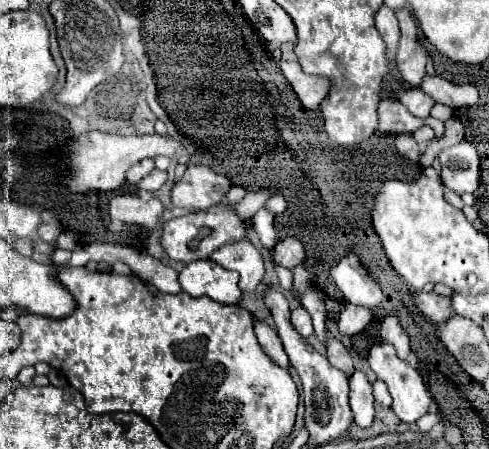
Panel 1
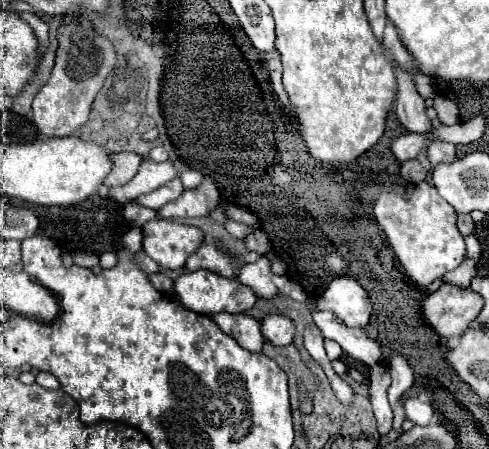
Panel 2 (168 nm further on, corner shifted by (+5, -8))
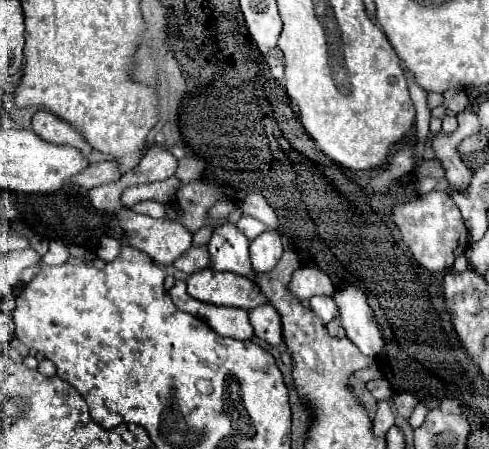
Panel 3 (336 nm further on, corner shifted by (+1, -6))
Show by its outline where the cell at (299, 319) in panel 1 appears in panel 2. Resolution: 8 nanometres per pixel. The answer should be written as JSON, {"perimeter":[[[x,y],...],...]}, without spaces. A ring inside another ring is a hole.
{"perimeter":[[[264,316],[260,320],[260,330],[264,340],[274,346],[288,346],[292,344],[294,324],[286,316]]]}

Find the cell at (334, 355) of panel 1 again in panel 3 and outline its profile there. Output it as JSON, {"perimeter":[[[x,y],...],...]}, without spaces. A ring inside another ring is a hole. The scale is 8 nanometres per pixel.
{"perimeter":[[[385,378],[369,381],[366,387],[377,400],[389,399],[393,395],[392,387]]]}

